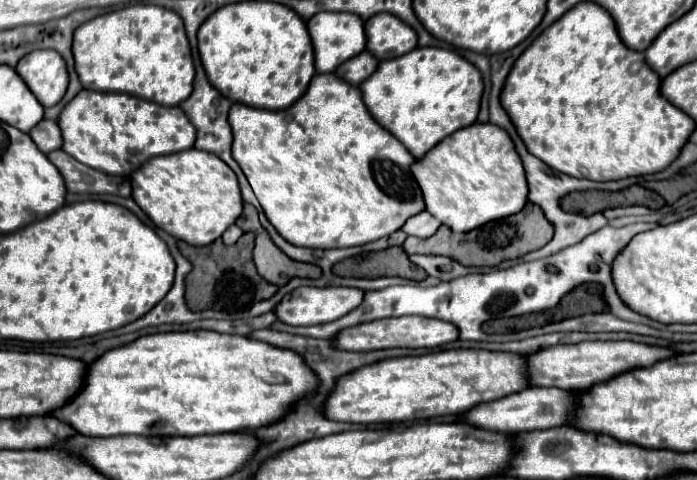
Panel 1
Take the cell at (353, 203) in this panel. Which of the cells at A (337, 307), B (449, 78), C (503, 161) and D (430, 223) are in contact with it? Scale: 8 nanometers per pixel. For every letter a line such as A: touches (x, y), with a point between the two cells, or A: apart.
A: apart
B: touches (384, 127)
C: touches (418, 184)
D: touches (410, 217)

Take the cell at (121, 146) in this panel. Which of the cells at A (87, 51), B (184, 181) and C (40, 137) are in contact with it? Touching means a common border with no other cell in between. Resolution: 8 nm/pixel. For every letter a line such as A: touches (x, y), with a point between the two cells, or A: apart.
A: touches (132, 95)
B: touches (160, 155)
C: touches (61, 134)

